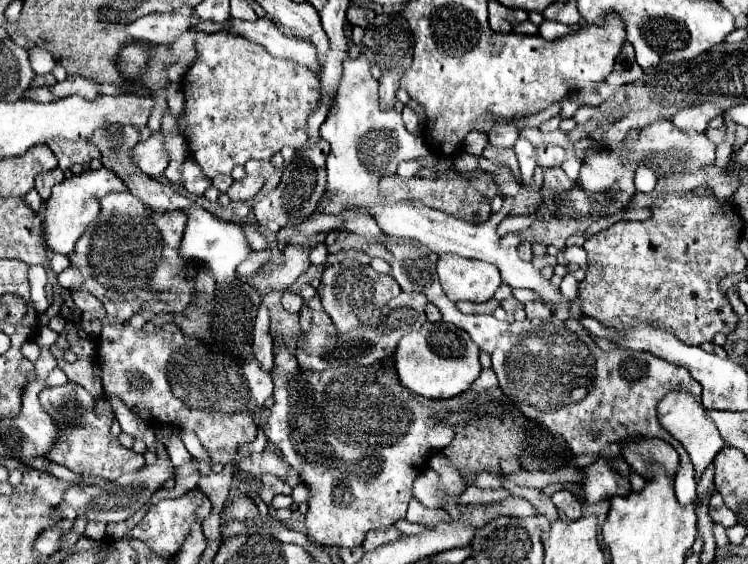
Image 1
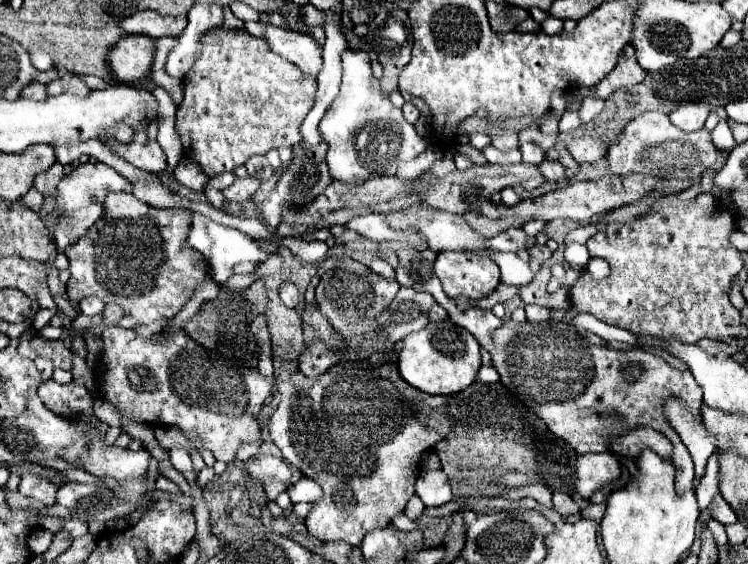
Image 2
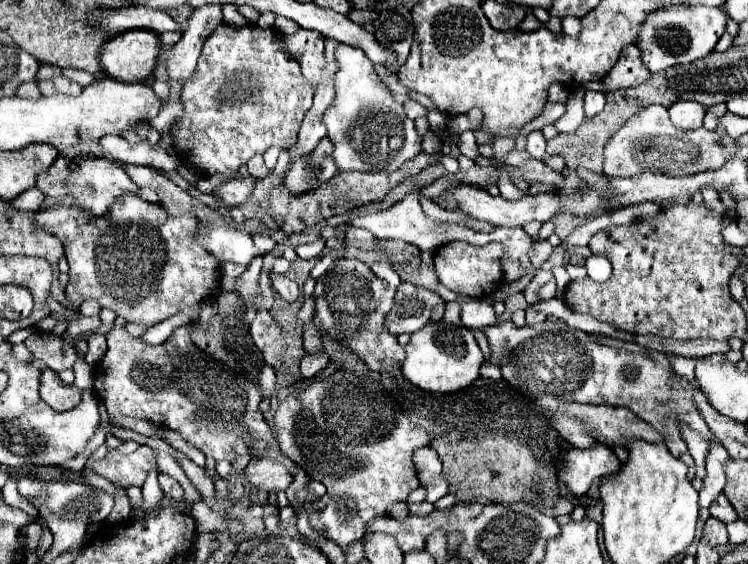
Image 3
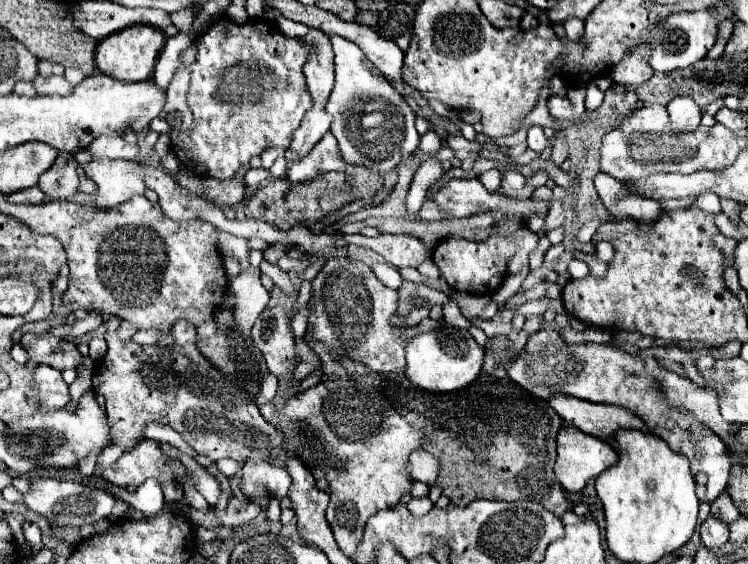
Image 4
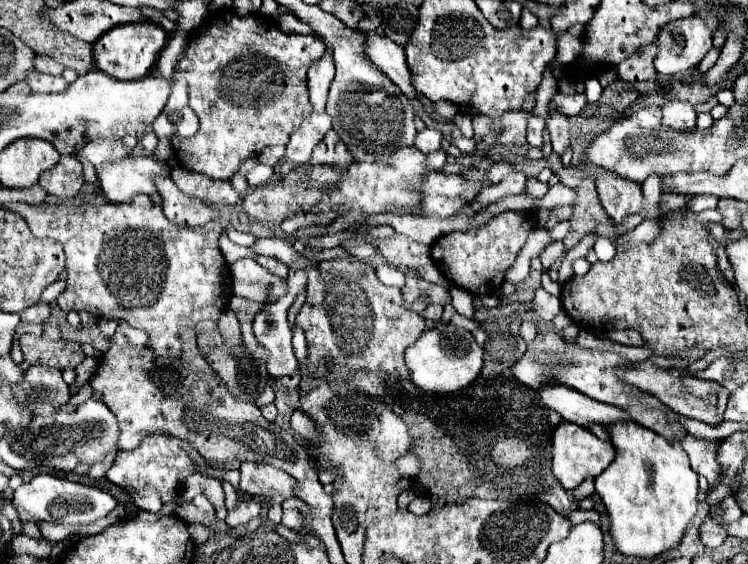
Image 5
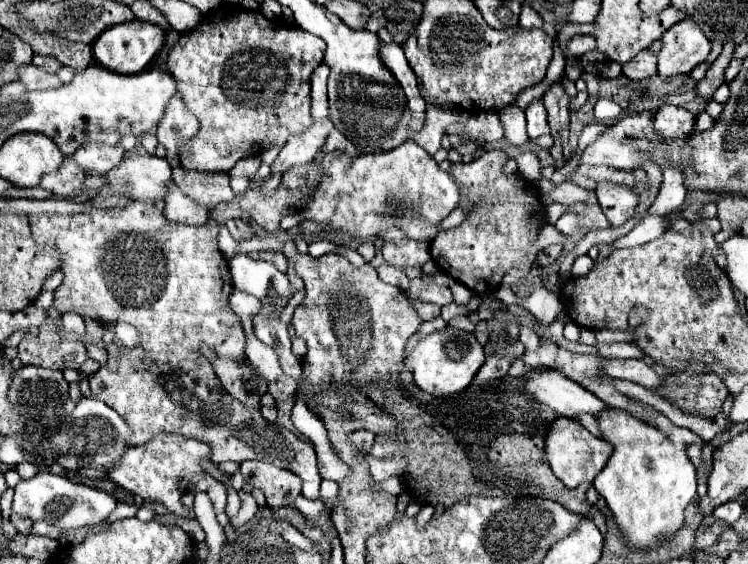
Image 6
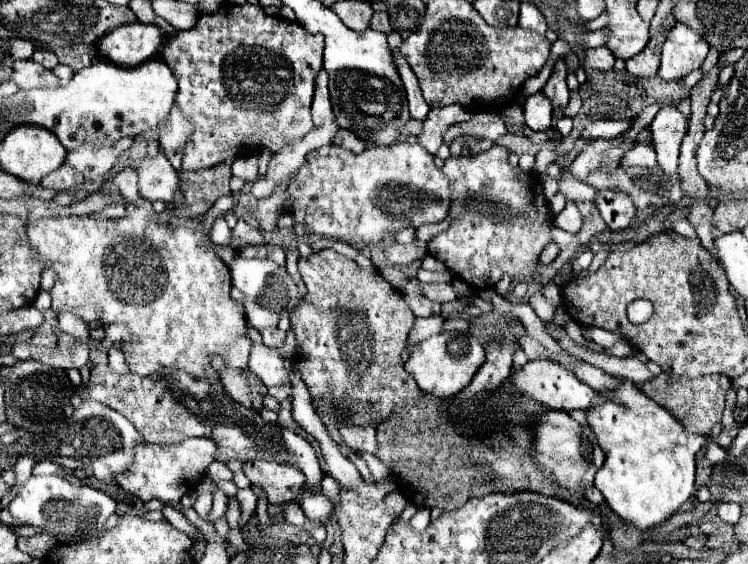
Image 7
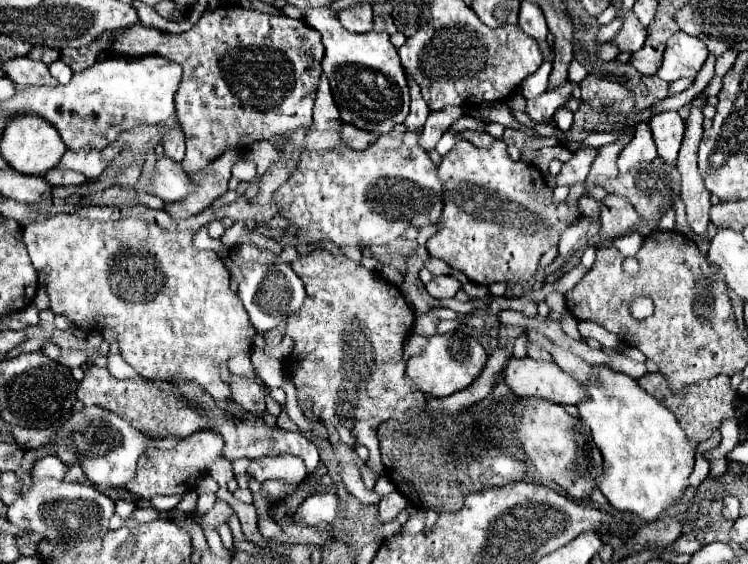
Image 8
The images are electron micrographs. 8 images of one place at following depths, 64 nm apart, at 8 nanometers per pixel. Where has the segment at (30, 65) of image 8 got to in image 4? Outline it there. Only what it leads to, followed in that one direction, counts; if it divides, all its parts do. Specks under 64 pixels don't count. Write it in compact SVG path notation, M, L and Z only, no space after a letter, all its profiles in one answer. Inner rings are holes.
M36 76L32 84L38 90L38 94L60 94L60 96L68 96L68 94L74 92L74 86L64 76L50 76L50 78Z

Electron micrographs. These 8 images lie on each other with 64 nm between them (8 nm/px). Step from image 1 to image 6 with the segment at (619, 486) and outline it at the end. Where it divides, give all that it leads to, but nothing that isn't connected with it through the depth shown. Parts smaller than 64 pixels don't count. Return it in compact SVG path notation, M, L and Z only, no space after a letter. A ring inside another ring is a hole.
M562 416L552 422L552 428L546 438L546 458L552 472L558 480L562 480L566 488L576 488L582 482L592 482L596 474L606 466L610 456L612 446L606 440L592 436L584 426L580 426L580 422Z

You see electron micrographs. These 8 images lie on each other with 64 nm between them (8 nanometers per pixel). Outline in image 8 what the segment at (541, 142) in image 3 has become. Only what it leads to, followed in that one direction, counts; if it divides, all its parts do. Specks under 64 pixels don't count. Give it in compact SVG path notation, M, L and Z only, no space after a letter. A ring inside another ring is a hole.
M566 82L564 88L552 90L552 92L544 92L532 100L526 102L526 114L532 122L542 122L548 124L554 116L554 112L570 98L570 82Z

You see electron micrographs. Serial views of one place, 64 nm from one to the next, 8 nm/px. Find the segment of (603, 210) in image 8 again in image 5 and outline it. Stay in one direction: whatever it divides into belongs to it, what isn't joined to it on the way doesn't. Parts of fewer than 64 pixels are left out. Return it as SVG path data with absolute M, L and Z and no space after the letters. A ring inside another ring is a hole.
M602 174L596 178L596 190L600 196L600 202L606 210L606 214L614 222L622 222L630 214L640 214L645 210L645 218L657 219L660 217L658 205L645 205L644 194L640 190L640 184L612 176Z

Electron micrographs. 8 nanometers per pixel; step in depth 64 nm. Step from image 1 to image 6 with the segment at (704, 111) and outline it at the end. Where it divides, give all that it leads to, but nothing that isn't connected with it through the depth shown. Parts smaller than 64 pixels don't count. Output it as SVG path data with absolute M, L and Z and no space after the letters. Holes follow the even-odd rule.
M664 104L658 108L654 128L664 136L664 140L676 140L694 130L694 114L682 106L670 106Z

